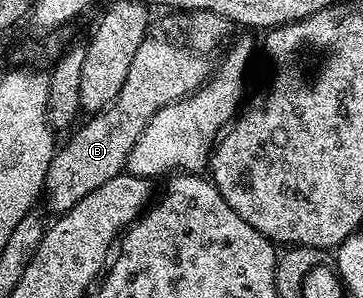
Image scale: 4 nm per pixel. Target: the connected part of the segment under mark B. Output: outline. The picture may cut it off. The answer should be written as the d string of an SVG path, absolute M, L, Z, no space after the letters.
M147 35L141 46L137 46L137 54L133 54L125 86L121 86L114 102L103 111L94 113L88 124L80 123L70 133L71 141L64 148L62 145L51 159L45 201L52 208L52 213L69 211L81 202L81 198L85 198L85 194L89 194L89 190L97 190L97 186L109 182L109 178L120 175L128 167L137 138L141 138L145 126L149 126L149 118L153 118L157 110L184 100L207 83L207 60L206 55L192 50L186 43L178 44L167 36Z

